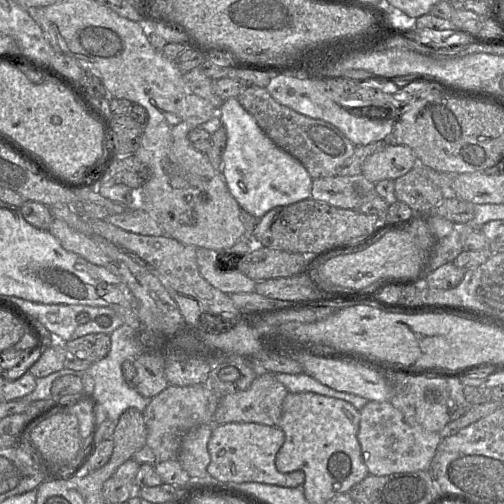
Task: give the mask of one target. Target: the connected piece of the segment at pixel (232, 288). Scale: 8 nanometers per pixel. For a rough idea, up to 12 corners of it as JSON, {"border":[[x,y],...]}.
{"border":[[195,248],[203,278],[230,295],[252,293],[256,281],[237,262],[220,262],[221,252]]}

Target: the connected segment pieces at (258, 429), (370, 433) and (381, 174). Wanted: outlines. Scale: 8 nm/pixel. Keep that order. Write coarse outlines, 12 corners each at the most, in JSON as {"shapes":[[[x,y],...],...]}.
{"shapes":[[[254,422],[215,424],[207,473],[220,482],[303,486],[275,466],[285,434]],[[368,401],[357,439],[369,474],[429,469],[439,433]],[[406,145],[369,156],[363,176],[372,183],[397,178],[418,163]]]}

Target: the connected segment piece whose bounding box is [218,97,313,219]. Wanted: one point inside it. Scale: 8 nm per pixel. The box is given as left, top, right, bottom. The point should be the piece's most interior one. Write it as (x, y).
(260, 175)

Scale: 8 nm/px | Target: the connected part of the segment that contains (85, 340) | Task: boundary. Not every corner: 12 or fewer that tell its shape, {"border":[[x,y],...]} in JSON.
{"border":[[87,334],[62,343],[67,354],[95,363],[110,351],[110,335]]}

